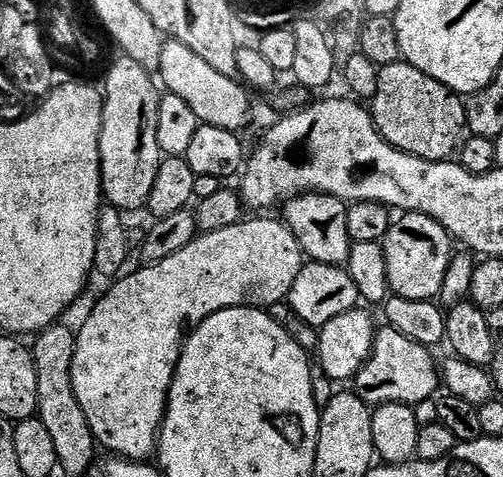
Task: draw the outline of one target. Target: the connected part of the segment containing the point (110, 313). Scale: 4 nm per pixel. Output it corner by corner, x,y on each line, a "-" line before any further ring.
267,217
244,218
238,223
229,225
225,229
208,231
195,236
194,241
185,245
177,253
165,257
165,261
157,261
140,266
140,271
124,274
118,281
112,282
111,287
103,295
103,300
92,309
87,315
87,320
80,327
77,327
75,336
75,353
73,355
73,393
77,393
77,401
81,405
81,410
85,413
85,421
89,421
89,429
93,433
96,444
103,447
112,456
121,459
138,459
147,461
156,454
159,442
159,429
163,426
163,414
167,412
167,394
171,388
171,382
175,376
175,370
179,364
179,355
183,351
183,344
189,332
198,327
201,321
213,317
213,313
221,313
225,309
234,307
258,307
260,309
270,309
275,303
282,303
290,296
293,289
293,281
297,281
297,273
301,273
305,256
297,237
288,229
282,218
263,219

